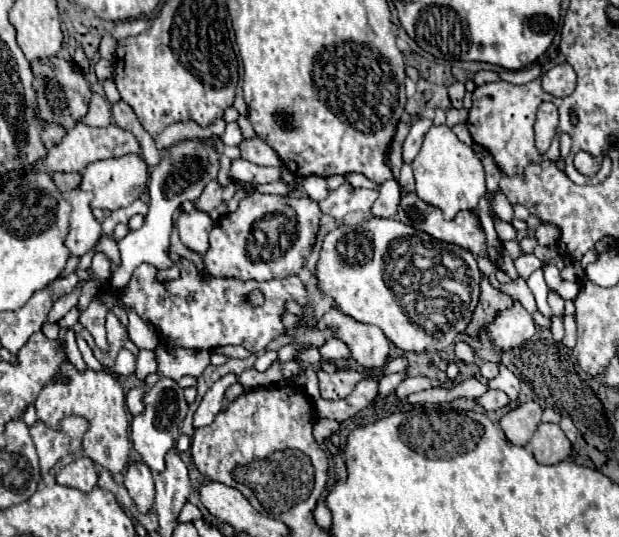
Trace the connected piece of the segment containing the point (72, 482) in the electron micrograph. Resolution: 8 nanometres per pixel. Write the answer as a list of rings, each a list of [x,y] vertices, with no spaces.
[[[78,458],[72,464],[64,466],[58,476],[56,482],[62,486],[70,486],[70,488],[78,488],[82,492],[90,492],[96,486],[98,480],[98,472],[94,462],[90,462],[90,458]]]

